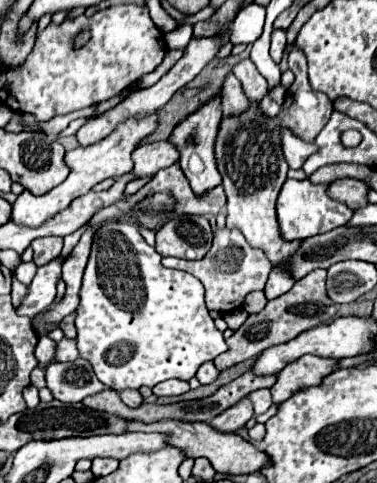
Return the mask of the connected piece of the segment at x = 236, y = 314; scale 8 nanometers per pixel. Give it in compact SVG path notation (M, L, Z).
M233 310L233 312L229 312L229 314L225 314L223 318L225 318L225 322L227 322L227 326L231 328L231 330L237 330L245 320L247 320L247 312L245 310Z

